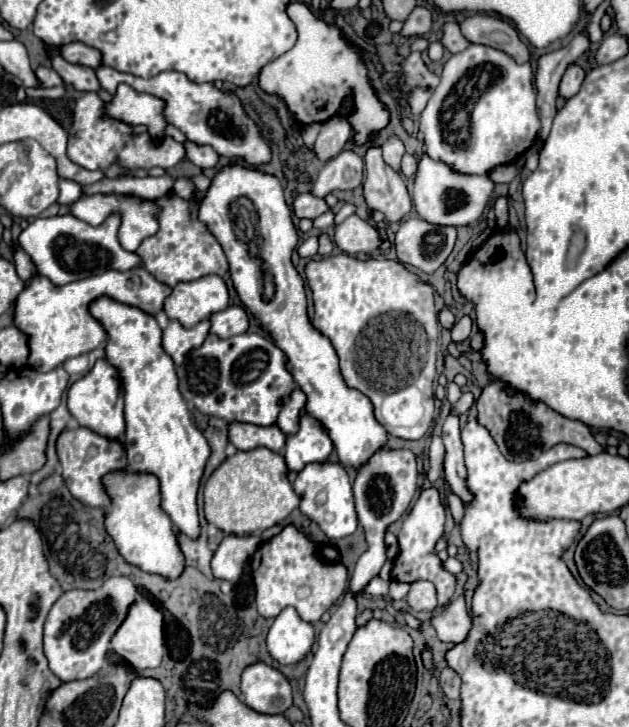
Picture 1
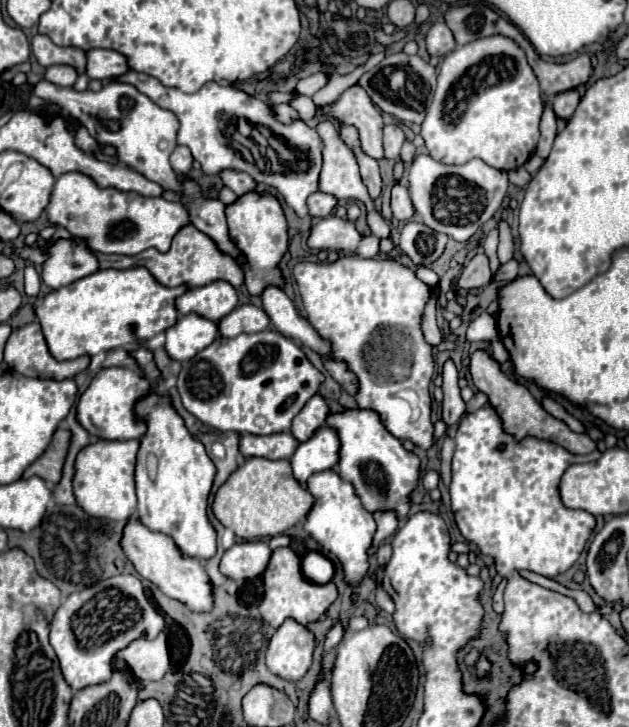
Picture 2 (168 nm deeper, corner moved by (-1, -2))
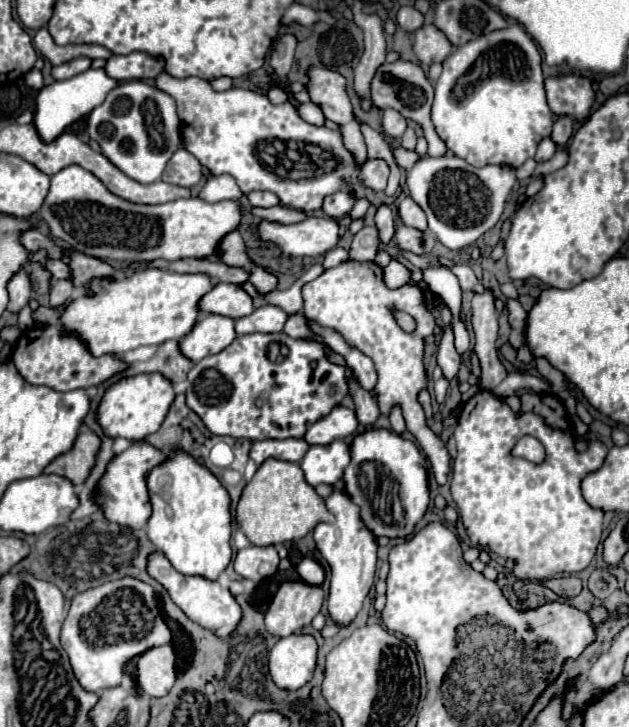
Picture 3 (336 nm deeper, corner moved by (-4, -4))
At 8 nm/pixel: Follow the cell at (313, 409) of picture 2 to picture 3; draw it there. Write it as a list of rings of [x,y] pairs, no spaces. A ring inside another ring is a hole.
[[[337,406],[333,408],[333,412],[329,412],[329,416],[325,416],[325,420],[319,420],[317,424],[313,424],[313,428],[309,428],[305,440],[309,440],[309,444],[331,444],[337,438],[347,438],[357,434],[357,430],[359,430],[359,420],[355,412]]]

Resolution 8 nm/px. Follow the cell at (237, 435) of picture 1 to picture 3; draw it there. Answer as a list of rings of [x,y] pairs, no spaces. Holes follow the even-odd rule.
[[[303,438],[301,440],[261,440],[261,442],[253,442],[251,458],[257,464],[263,464],[267,458],[301,462],[307,450],[309,450],[309,444]]]

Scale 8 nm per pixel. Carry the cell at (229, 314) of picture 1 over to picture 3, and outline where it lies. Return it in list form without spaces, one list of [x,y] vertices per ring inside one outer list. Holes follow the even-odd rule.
[[[263,306],[253,310],[253,314],[235,320],[237,334],[253,334],[253,332],[281,332],[287,322],[287,312],[279,306]]]

